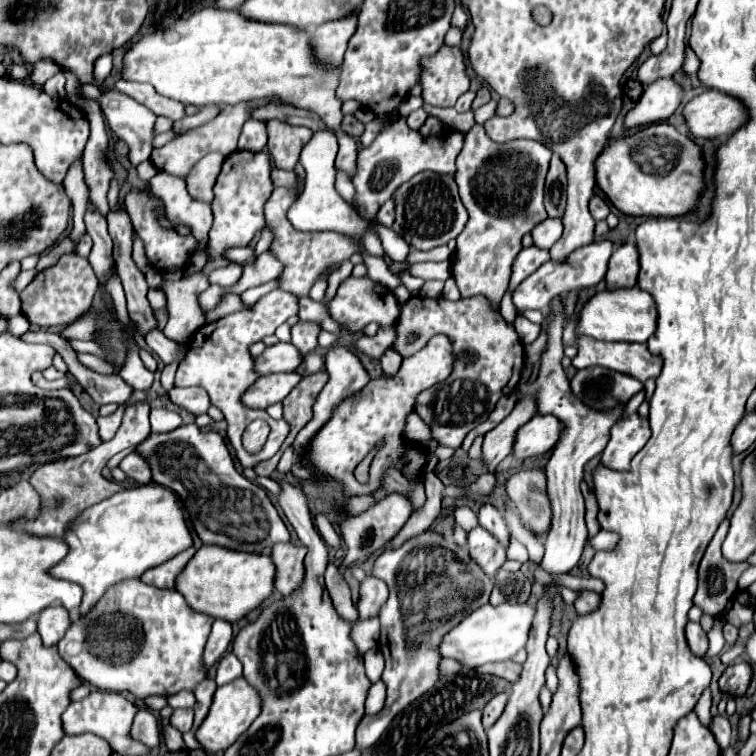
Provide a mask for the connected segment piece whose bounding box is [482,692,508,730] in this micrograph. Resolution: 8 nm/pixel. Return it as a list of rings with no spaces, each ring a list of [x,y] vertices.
[[[502,692],[502,694],[494,696],[492,702],[488,702],[488,706],[484,708],[484,716],[482,716],[482,724],[484,724],[486,730],[500,718],[500,714],[504,712],[506,702],[508,702],[508,692]]]

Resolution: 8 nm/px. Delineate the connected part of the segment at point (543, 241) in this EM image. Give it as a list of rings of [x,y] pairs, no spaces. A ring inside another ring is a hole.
[[[546,218],[544,222],[540,222],[540,226],[534,226],[532,230],[534,244],[538,248],[552,248],[554,242],[560,238],[562,230],[564,230],[562,218]]]

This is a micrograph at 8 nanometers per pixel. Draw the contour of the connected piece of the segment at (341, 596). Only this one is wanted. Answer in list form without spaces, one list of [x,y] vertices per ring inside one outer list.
[[[332,562],[326,568],[326,586],[328,586],[328,592],[330,592],[330,598],[334,602],[336,612],[342,614],[342,618],[346,618],[346,620],[356,620],[358,610],[356,610],[356,606],[352,602],[350,586],[348,586],[346,578],[338,572],[338,568]]]

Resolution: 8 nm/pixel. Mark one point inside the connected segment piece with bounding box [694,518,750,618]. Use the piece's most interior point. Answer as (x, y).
(717, 580)

